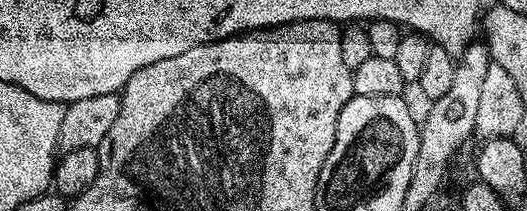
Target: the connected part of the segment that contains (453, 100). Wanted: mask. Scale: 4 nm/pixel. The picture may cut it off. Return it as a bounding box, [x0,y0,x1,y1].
[414,42,492,164]

